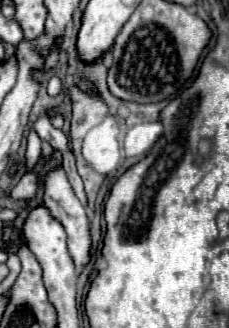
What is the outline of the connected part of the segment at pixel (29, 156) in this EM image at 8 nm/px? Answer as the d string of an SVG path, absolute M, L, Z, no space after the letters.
M30 132L28 148L26 148L26 160L24 160L26 168L34 168L38 164L38 160L40 160L40 144L42 144L42 140L38 138L38 134Z

